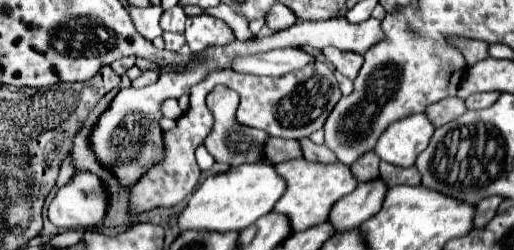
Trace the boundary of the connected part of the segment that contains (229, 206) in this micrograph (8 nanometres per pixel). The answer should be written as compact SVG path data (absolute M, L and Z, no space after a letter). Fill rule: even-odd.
M243 163L235 171L209 175L191 195L189 205L179 215L179 229L209 229L209 231L241 231L259 217L273 211L277 199L285 193L285 179L277 175L273 163Z

